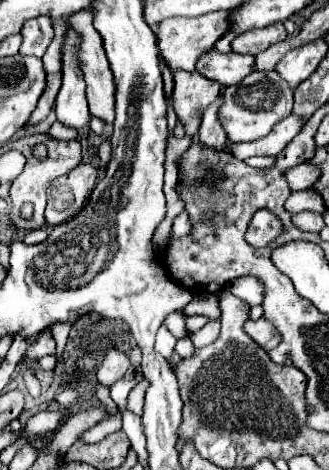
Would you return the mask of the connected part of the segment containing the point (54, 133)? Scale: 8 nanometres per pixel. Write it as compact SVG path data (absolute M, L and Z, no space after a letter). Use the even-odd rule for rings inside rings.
M55 121L47 131L47 134L57 140L72 140L76 139L78 133L75 129L69 128L59 121Z

